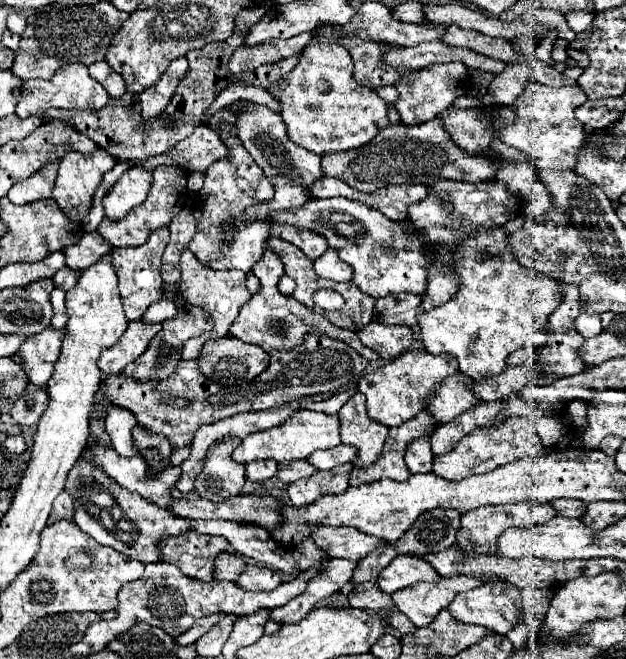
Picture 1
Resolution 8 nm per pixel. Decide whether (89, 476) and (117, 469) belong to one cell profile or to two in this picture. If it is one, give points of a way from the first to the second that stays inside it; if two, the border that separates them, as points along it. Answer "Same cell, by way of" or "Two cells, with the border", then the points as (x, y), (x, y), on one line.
Two cells, with the border (83, 454), (92, 460), (98, 468), (103, 468), (104, 472), (113, 481), (116, 481), (116, 484), (122, 485), (133, 493), (138, 493), (144, 499)

